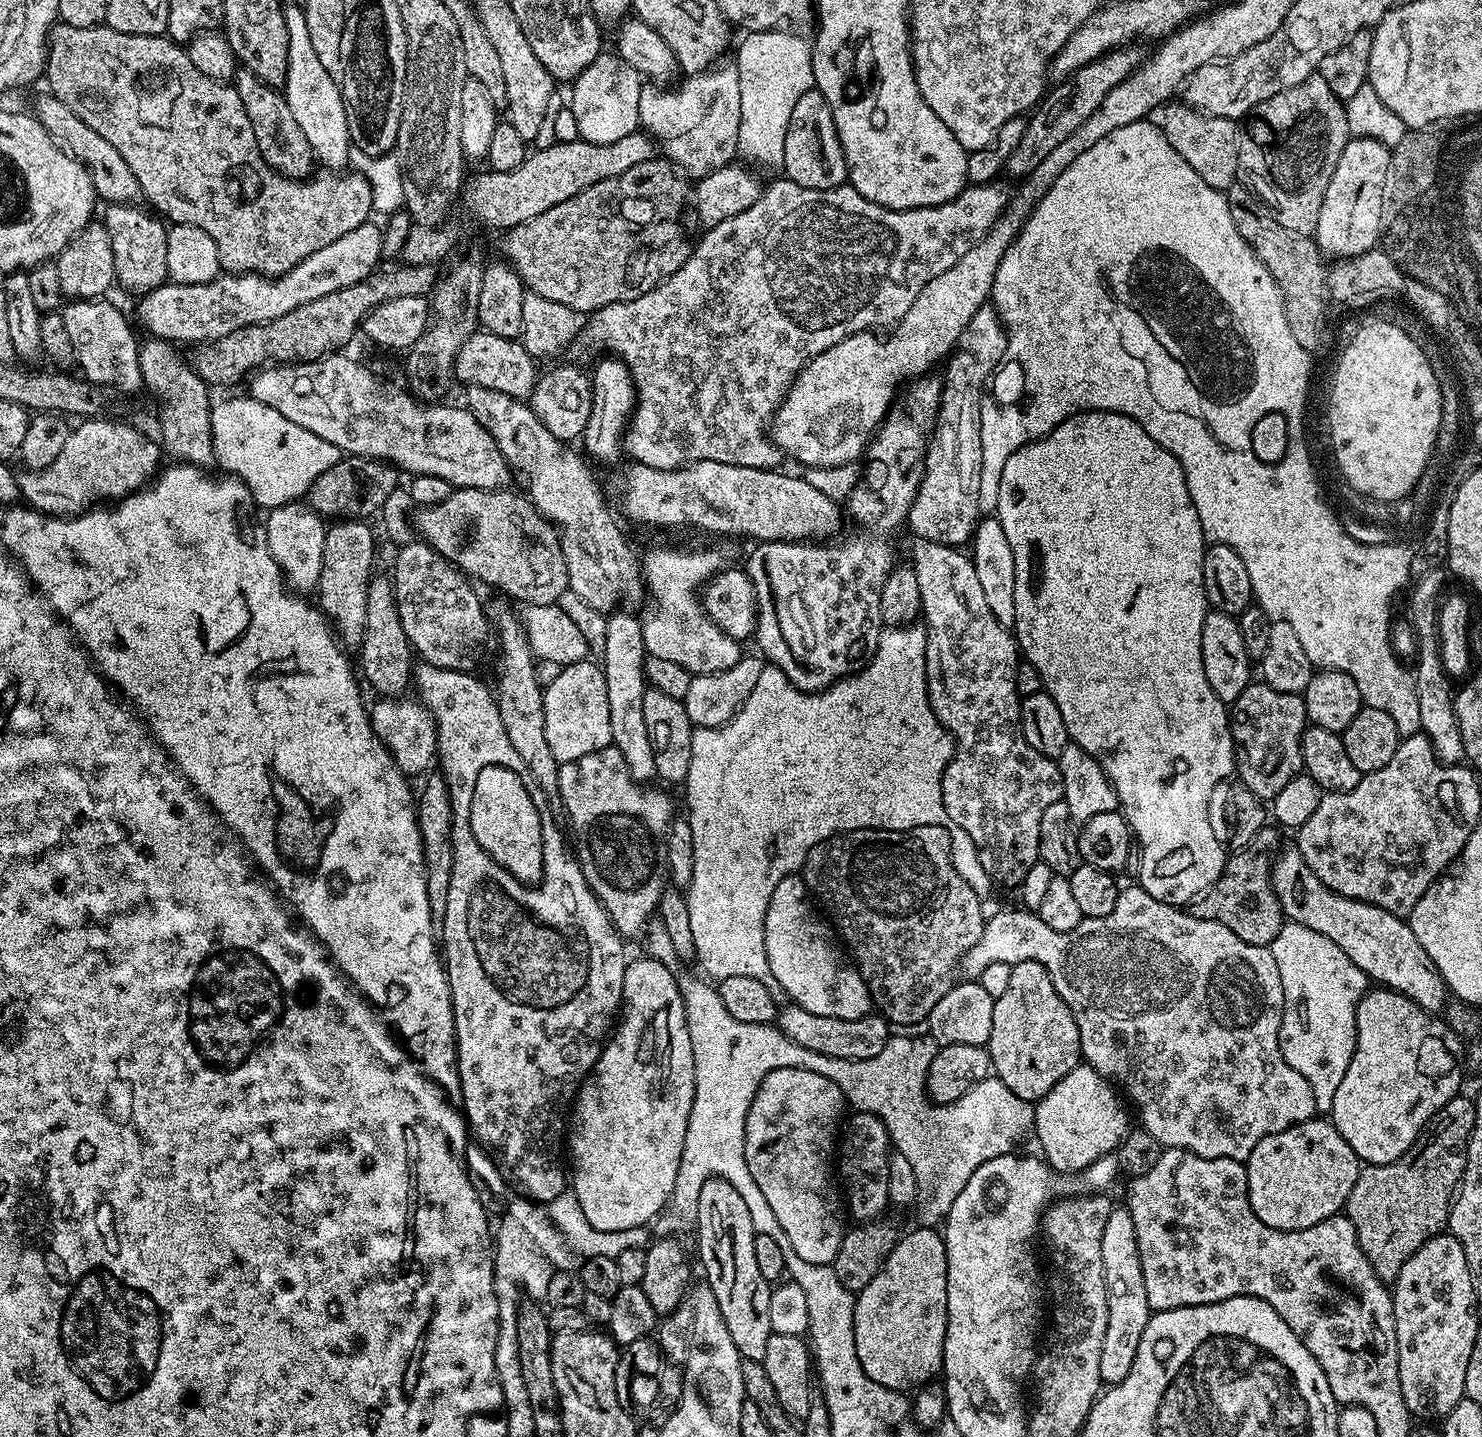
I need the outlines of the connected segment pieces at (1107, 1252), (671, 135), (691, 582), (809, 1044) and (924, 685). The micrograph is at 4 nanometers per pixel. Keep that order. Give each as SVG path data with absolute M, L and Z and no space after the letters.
M1113 1207L1110 1218L1106 1218L1106 1230L1102 1234L1102 1270L1106 1274L1106 1338L1102 1338L1102 1358L1098 1362L1100 1379L1111 1386L1122 1382L1134 1366L1138 1354L1138 1342L1142 1342L1142 1330L1146 1330L1148 1319L1154 1310L1146 1298L1146 1282L1142 1278L1142 1258L1138 1258L1138 1238L1134 1234L1134 1218L1130 1218L1127 1207Z
M735 63L723 64L685 75L685 80L677 88L664 88L668 86L648 82L640 89L640 128L656 141L659 151L677 169L683 170L689 177L692 175L692 178L705 176L731 164L738 156L738 122L742 116L738 70Z
M660 544L642 556L643 579L647 591L652 592L652 601L642 615L642 638L644 651L648 656L667 658L670 662L678 662L693 676L714 674L728 670L738 662L742 655L741 641L727 636L711 618L704 613L704 605L698 593L707 584L708 579L715 576L725 567L724 552L720 548L675 548L672 544Z
M788 1002L778 1012L778 1027L786 1038L798 1042L798 1046L806 1046L806 1050L814 1050L814 1054L826 1054L826 1058L846 1058L847 1060L865 1060L874 1058L874 1054L882 1051L882 1046L890 1038L889 1021L879 1014L869 1014L860 1018L843 1019L812 1014L800 1004Z
M916 622L907 626L892 626L881 631L880 641L872 659L863 668L837 680L823 692L804 692L801 688L793 686L790 678L786 678L786 674L777 664L765 663L762 675L758 678L758 686L750 690L750 698L746 698L739 712L727 724L718 728L696 728L693 731L691 768L682 788L688 795L686 815L694 842L693 878L686 887L688 932L692 935L692 944L696 947L696 956L700 959L701 966L709 972L707 975L713 981L719 982L731 978L734 974L742 974L746 978L758 978L758 982L762 982L762 986L766 986L766 990L770 990L773 996L783 997L783 986L771 973L763 938L767 906L778 882L792 873L799 873L804 867L804 859L808 857L809 850L838 832L859 828L885 828L905 832L918 827L919 824L932 824L932 816L940 816L940 808L944 805L940 789L942 774L952 757L954 741L951 732L943 728L940 719L932 713L928 701L928 682L924 678L927 637L927 631Z

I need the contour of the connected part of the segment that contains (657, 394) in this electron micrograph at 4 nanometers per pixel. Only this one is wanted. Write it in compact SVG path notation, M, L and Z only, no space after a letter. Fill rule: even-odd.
M779 178L772 185L765 187L761 196L756 202L746 210L742 210L740 214L734 214L730 218L726 218L722 222L711 225L707 229L708 232L700 241L696 244L696 249L687 257L683 257L680 268L677 269L672 276L665 276L655 288L649 290L649 292L642 292L638 298L633 300L619 300L613 304L607 304L604 307L597 308L591 313L590 319L592 321L588 324L588 332L592 335L592 340L596 344L601 344L602 347L608 348L607 350L611 355L624 361L624 365L630 370L630 374L634 378L636 383L636 408L632 412L632 418L628 426L628 431L626 433L626 452L628 452L633 461L637 464L646 464L648 466L654 466L655 468L678 468L694 460L714 460L716 462L726 462L727 464L737 464L738 466L750 466L751 468L770 468L773 470L779 469L781 467L780 459L782 459L782 453L775 444L772 443L771 439L766 435L766 429L769 427L772 414L776 410L777 404L784 399L785 392L788 391L788 387L792 384L792 379L796 377L797 372L808 363L812 357L819 354L819 352L825 352L830 346L834 346L840 340L845 340L848 336L852 335L853 332L866 332L872 329L887 329L889 326L896 323L900 319L902 314L906 314L906 310L910 310L910 306L914 302L914 298L918 298L918 294L926 286L928 280L932 280L938 274L942 274L954 266L954 262L958 262L958 258L962 258L966 254L966 250L973 248L976 243L989 232L989 230L996 225L997 220L1000 219L1004 209L1008 206L1008 201L1010 199L1010 192L1000 185L1000 182L993 182L990 184L974 184L971 186L965 186L963 190L957 194L953 200L948 200L945 204L939 204L938 206L930 206L929 208L907 208L906 210L898 210L895 212L892 208L883 208L878 206L874 202L870 202L866 198L862 198L862 194L858 194L858 190L854 190L850 186L841 186L839 188L825 188L823 190L818 188L803 188L798 186L793 180L787 178ZM742 256L756 256L756 260L760 260L760 256L764 256L764 266L766 266L766 258L772 260L772 268L776 266L776 272L740 272L737 265L740 264Z

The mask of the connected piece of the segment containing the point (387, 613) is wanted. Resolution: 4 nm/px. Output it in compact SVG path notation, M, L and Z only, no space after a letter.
M377 573L373 575L367 588L366 630L359 649L360 669L363 679L384 698L403 697L414 678L414 649L404 632L397 608L393 579L389 575Z

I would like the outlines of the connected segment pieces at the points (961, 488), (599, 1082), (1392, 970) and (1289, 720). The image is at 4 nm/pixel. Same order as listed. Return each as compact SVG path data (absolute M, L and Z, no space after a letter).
M983 306L970 318L970 322L966 322L966 328L956 339L956 346L943 365L940 409L936 411L936 424L928 437L924 476L920 479L920 488L916 491L906 521L907 527L912 527L915 535L923 540L962 546L973 537L982 491L980 401L1007 341L1008 333L995 308Z
M641 955L641 960L629 959L624 965L624 998L622 1001L622 1015L609 1035L605 1046L600 1051L600 1057L591 1072L584 1077L579 1085L576 1099L570 1108L570 1123L566 1128L566 1152L570 1157L570 1192L578 1198L586 1220L596 1230L603 1232L617 1232L618 1230L632 1230L651 1225L664 1211L670 1194L674 1190L674 1178L678 1178L678 1166L682 1162L682 1146L686 1142L686 1126L690 1118L690 1110L696 1101L696 1079L694 1078L694 1050L690 1046L690 1030L686 1026L686 1010L682 1002L680 987L676 981L673 969L651 956Z
M1288 842L1286 846L1284 844L1277 851L1276 859L1272 861L1272 885L1274 894L1280 903L1280 909L1284 911L1285 917L1291 923L1301 924L1330 938L1330 942L1334 942L1334 946L1342 949L1350 958L1350 962L1354 962L1354 966L1358 966L1358 970L1362 970L1368 976L1369 981L1391 991L1402 993L1418 1006L1422 1006L1422 1010L1433 1014L1441 1011L1439 1008L1443 1006L1444 999L1449 999L1450 993L1443 976L1434 966L1430 954L1426 954L1426 950L1422 950L1418 938L1414 938L1414 930L1410 930L1405 917L1395 916L1392 912L1382 910L1378 906L1367 904L1361 900L1351 900L1330 890L1318 878L1318 874L1314 874L1314 870L1310 870L1310 866L1306 866L1306 858L1302 858L1302 854L1292 842Z
M1263 682L1250 683L1230 706L1230 723L1232 740L1240 740L1246 748L1246 760L1244 748L1242 758L1236 758L1236 766L1242 766L1239 783L1254 790L1259 800L1270 802L1290 778L1301 775L1304 766L1302 738L1309 719L1303 695L1274 690Z

